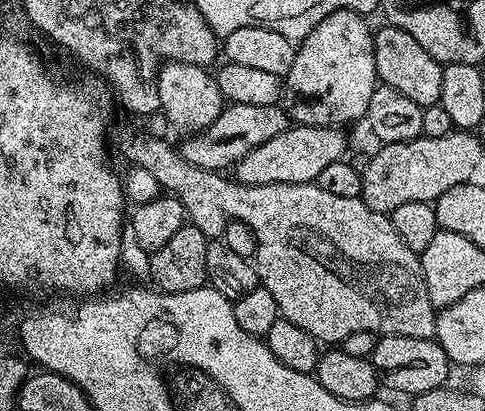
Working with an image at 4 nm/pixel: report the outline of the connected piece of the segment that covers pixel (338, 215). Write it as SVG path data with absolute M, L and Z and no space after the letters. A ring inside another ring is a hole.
M115 125L110 126L109 141L121 156L127 160L128 166L144 168L151 171L157 179L160 190L166 191L174 197L178 197L179 202L187 206L188 214L195 215L199 205L203 209L207 209L212 205L219 213L224 213L227 217L232 217L235 221L240 221L243 225L251 228L251 233L255 236L255 257L253 256L253 264L262 288L269 291L269 295L273 295L273 299L277 299L277 307L282 320L289 323L297 323L297 327L301 327L308 335L314 337L320 343L341 343L345 339L345 335L353 335L353 331L369 331L376 335L390 335L393 337L416 337L417 339L425 339L426 337L434 338L435 335L435 314L437 312L435 305L429 299L429 291L425 287L425 275L423 268L419 262L419 254L409 251L409 247L405 247L405 243L401 243L401 235L397 235L397 231L393 227L390 216L386 213L378 213L373 211L359 197L353 199L341 199L341 195L333 195L330 191L321 191L321 187L317 184L306 185L305 183L265 183L264 185L240 185L233 179L226 181L224 174L219 171L202 169L201 167L193 167L191 163L183 158L180 150L175 149L167 141L162 141L159 137L154 137L151 133L146 133L143 129L138 129L135 125Z

